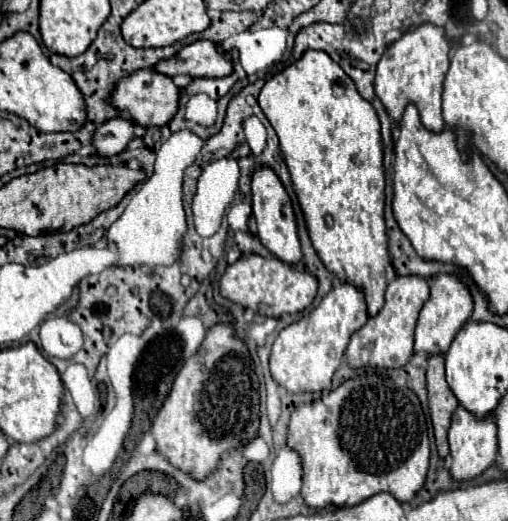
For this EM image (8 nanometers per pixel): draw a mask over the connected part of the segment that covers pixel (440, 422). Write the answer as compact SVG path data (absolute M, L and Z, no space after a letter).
M433 355L433 357L429 357L427 363L429 363L429 367L427 367L429 415L431 415L431 423L433 423L433 431L435 431L435 443L437 443L439 457L445 459L449 455L447 429L451 425L453 411L457 409L457 399L445 381L443 357Z

